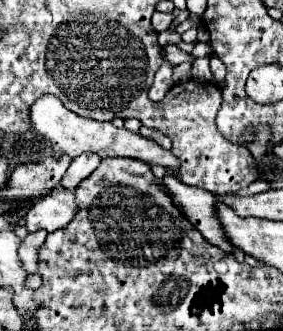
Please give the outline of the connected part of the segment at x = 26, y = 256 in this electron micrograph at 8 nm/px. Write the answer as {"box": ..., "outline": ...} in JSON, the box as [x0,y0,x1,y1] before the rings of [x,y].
{"box":[19,229,47,273],"outline":[[[39,229],[37,233],[29,233],[21,247],[19,247],[19,257],[27,269],[27,273],[35,273],[37,271],[37,253],[41,249],[41,245],[45,243],[45,237],[47,237],[47,231],[45,229]]]}

